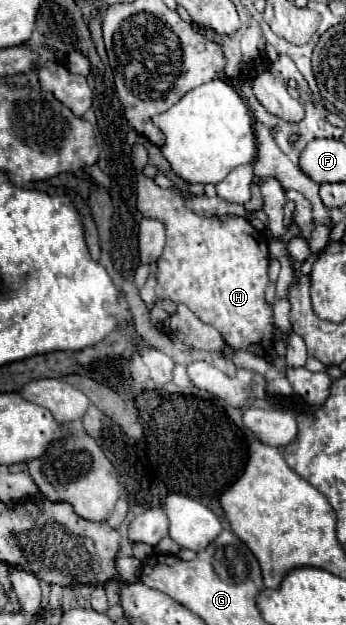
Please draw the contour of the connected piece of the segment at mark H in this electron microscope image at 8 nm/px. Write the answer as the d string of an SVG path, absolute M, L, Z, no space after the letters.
M137 144L133 148L133 166L139 176L137 184L137 210L145 218L155 218L165 224L167 230L167 246L155 266L157 278L157 298L171 300L175 304L185 304L201 322L217 328L233 350L245 350L255 356L273 354L275 342L275 326L273 326L273 304L265 300L265 290L269 286L269 250L267 240L261 232L257 232L245 218L227 214L227 216L199 216L193 212L185 200L173 190L159 188L151 178L143 176L141 170L147 164L145 146Z

